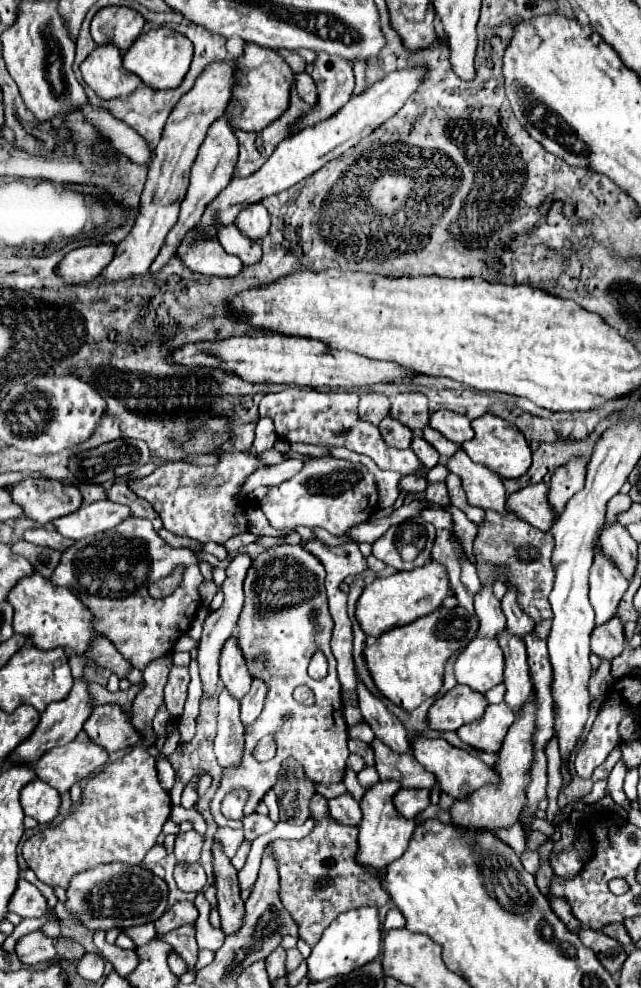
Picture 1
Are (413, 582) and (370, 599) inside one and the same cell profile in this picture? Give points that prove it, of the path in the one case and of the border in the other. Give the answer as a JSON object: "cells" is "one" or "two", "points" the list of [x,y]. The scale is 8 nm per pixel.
{"cells":"one","points":[[413,584]]}

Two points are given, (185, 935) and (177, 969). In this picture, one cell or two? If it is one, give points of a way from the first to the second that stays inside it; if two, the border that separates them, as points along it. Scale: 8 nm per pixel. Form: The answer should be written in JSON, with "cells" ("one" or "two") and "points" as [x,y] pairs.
{"cells":"two","points":[[174,951],[177,954],[179,954],[179,956],[181,956],[181,958],[183,958],[185,962],[187,962],[189,969]]}

